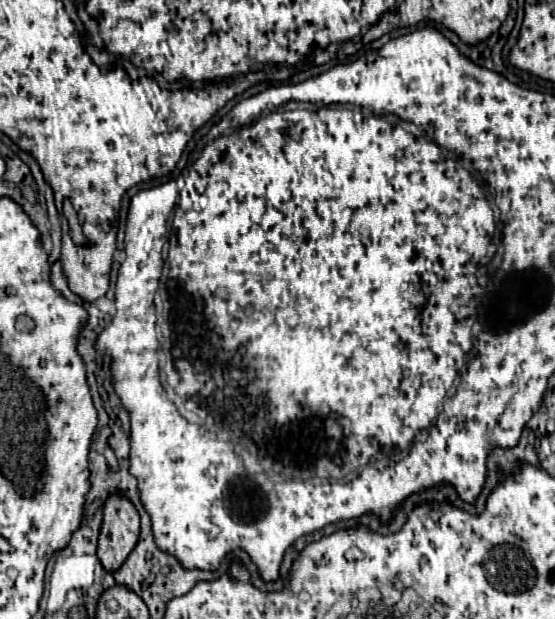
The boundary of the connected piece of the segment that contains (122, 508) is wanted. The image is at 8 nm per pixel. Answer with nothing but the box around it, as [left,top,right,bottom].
[98,495,140,571]

